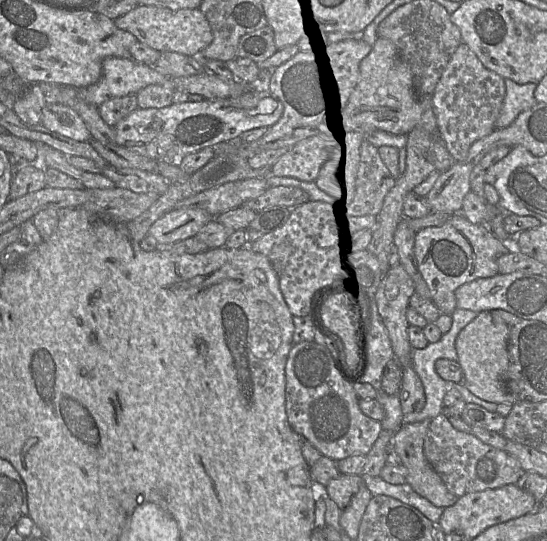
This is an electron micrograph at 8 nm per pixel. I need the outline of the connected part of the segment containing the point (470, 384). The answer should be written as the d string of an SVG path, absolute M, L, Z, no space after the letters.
M482 311L467 324L458 334L455 341L455 348L458 355L458 362L463 372L463 384L477 397L496 404L514 404L515 398L507 391L504 384L504 376L508 368L508 341L510 329L500 318L491 314L491 311Z

